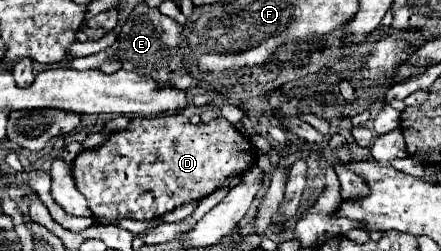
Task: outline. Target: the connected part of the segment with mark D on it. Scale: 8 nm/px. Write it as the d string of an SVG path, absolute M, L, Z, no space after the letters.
M184 115L160 117L134 117L128 129L110 133L98 149L84 149L72 163L72 179L76 189L88 199L92 217L100 225L112 225L118 219L152 219L188 203L200 201L220 189L226 179L248 171L248 155L256 157L258 151L252 141L226 119L210 123L190 123Z

